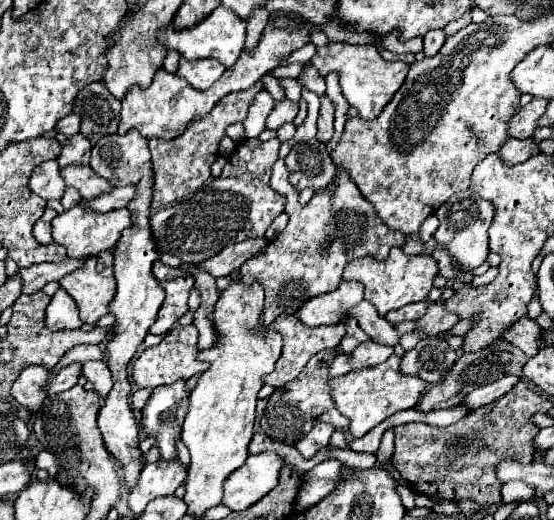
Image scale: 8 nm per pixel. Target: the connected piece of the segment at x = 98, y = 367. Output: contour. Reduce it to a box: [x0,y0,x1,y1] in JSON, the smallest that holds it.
[84,361,112,397]

